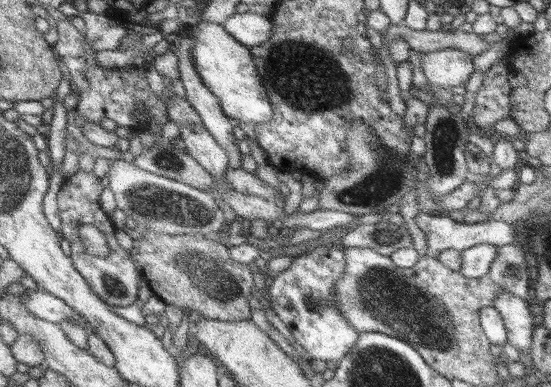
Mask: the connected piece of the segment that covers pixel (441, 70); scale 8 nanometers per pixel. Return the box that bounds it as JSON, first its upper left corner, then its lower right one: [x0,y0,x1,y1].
[420,48,475,93]

